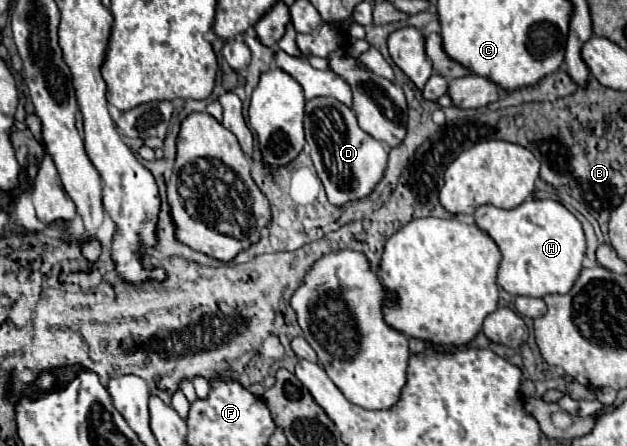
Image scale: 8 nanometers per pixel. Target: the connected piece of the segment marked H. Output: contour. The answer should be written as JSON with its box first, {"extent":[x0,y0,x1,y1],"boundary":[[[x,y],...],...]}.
{"extent":[474,197,586,297],"boundary":[[[530,197],[510,211],[482,205],[474,213],[474,221],[502,253],[498,285],[506,293],[514,297],[544,297],[550,293],[568,293],[572,289],[582,269],[586,239],[580,221],[562,203]]]}

